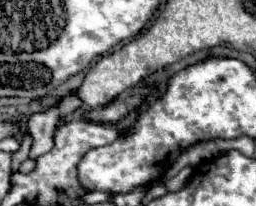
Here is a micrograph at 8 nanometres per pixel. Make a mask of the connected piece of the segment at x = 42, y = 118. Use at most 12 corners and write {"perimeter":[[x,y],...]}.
{"perimeter":[[57,106],[33,114],[27,132],[33,138],[29,158],[53,148]]}

